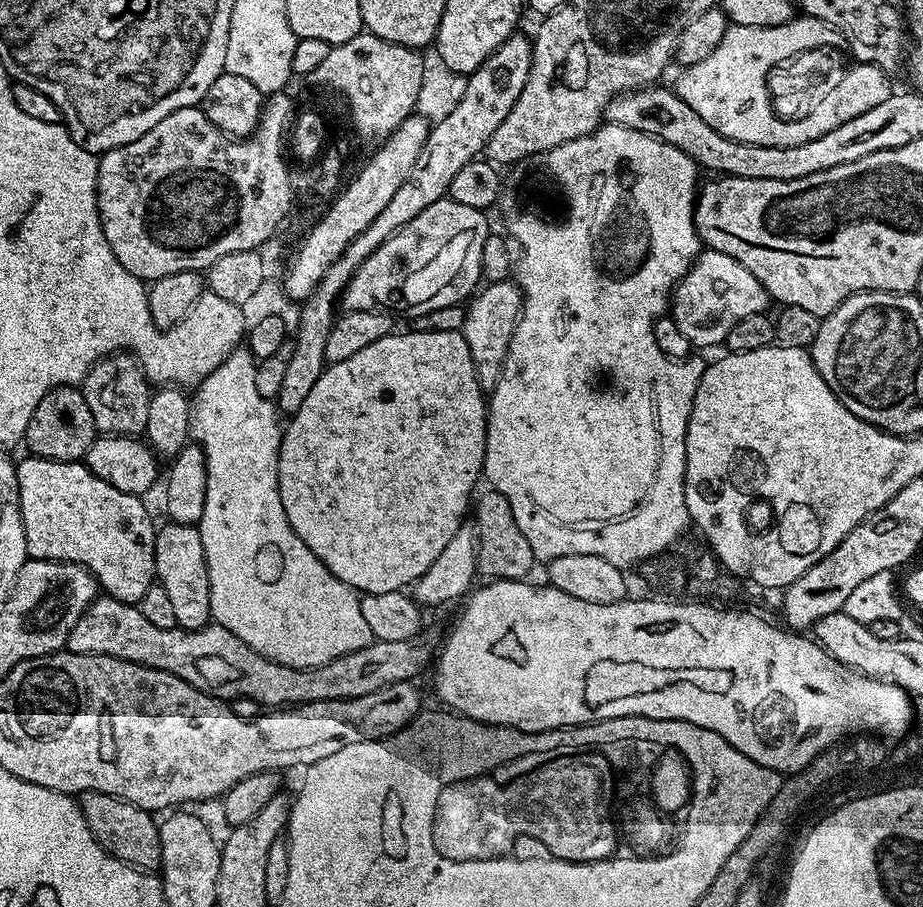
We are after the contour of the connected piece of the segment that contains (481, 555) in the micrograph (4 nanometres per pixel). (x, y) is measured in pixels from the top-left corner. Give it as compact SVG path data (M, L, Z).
M485 490L474 500L476 520L474 527L478 537L476 545L476 566L481 577L492 580L523 580L528 571L538 564L534 550L530 550L530 542L526 542L526 534L518 530L518 522L514 522L514 510L510 510L510 502L502 494Z

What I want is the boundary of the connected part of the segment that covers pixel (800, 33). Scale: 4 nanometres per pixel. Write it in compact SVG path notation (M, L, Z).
M803 14L789 20L787 24L770 26L766 30L750 26L735 26L722 42L718 42L718 46L714 46L712 54L702 58L702 62L687 65L681 71L684 73L677 78L676 84L674 83L674 91L686 102L686 106L690 106L694 110L694 114L698 114L698 118L702 118L707 124L714 126L714 130L718 130L718 134L722 134L726 138L754 146L798 146L802 142L810 142L810 138L822 138L822 134L826 134L826 130L834 130L834 126L842 126L842 122L850 122L850 118L858 118L858 114L866 114L866 110L878 106L878 102L882 102L890 94L889 77L884 71L881 68L875 68L872 64L859 62L847 64L836 53L836 47L841 47L841 44L841 38L833 28L828 28L822 22Z

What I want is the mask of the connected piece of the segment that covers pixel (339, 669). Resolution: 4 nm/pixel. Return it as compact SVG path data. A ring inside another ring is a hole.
M107 594L97 595L82 618L74 622L74 630L70 630L67 651L83 656L109 656L126 662L140 664L143 668L162 670L166 674L174 674L174 678L182 678L190 686L202 690L208 696L215 696L217 700L233 702L245 696L256 704L265 704L265 709L280 710L285 706L299 706L310 702L326 702L327 700L345 700L346 698L362 698L362 694L374 694L374 690L382 690L386 686L394 686L394 682L415 681L416 675L424 667L431 665L434 660L434 648L417 638L404 642L388 642L373 639L362 650L348 652L344 656L334 658L322 666L313 668L297 668L295 664L276 664L270 658L258 654L242 638L230 634L221 624L210 622L204 628L185 632L183 628L162 630L153 626L145 616L140 613L139 607L115 600Z

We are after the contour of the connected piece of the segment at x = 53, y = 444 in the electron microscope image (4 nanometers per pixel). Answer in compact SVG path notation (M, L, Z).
M65 386L50 390L38 402L34 414L30 414L30 426L26 426L26 434L23 443L28 444L27 451L34 456L41 456L43 460L71 460L80 462L87 457L90 446L98 439L98 433L94 426L94 414L90 414L90 406L86 406L86 398L83 391L76 386Z

